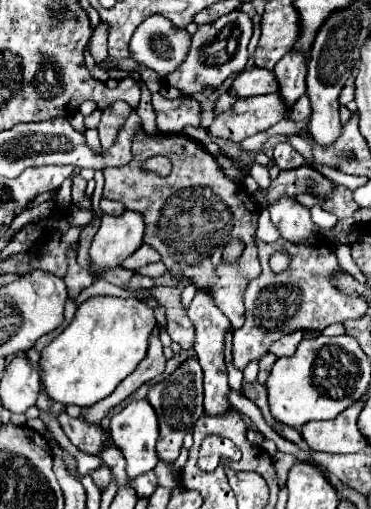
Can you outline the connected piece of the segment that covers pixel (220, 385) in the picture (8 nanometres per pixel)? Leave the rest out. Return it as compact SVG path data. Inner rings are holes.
M202 289L196 291L196 295L188 307L188 317L196 327L194 353L198 357L198 363L202 365L202 371L204 371L204 409L206 409L206 413L220 415L220 413L224 413L224 409L230 409L230 403L228 403L230 385L228 385L228 373L226 373L226 365L224 365L224 333L230 327L230 321L216 307L212 293L202 291Z

